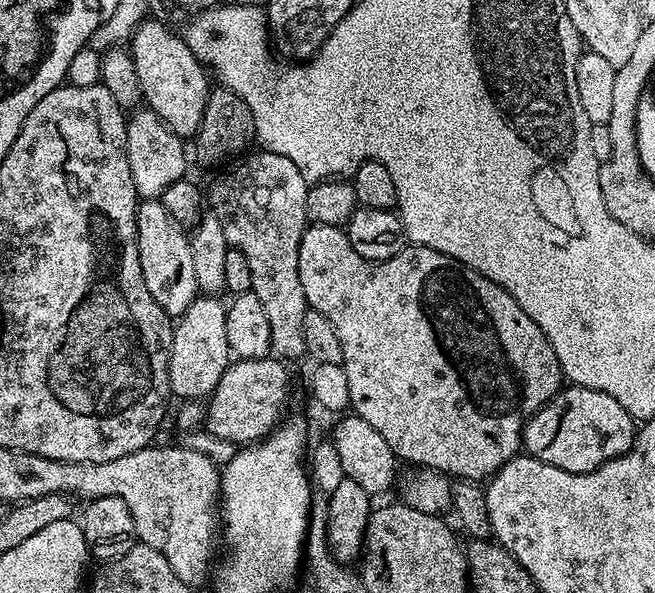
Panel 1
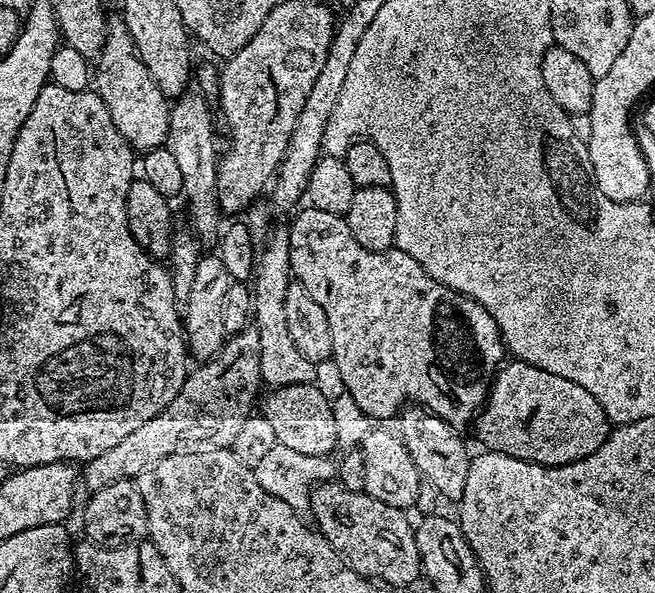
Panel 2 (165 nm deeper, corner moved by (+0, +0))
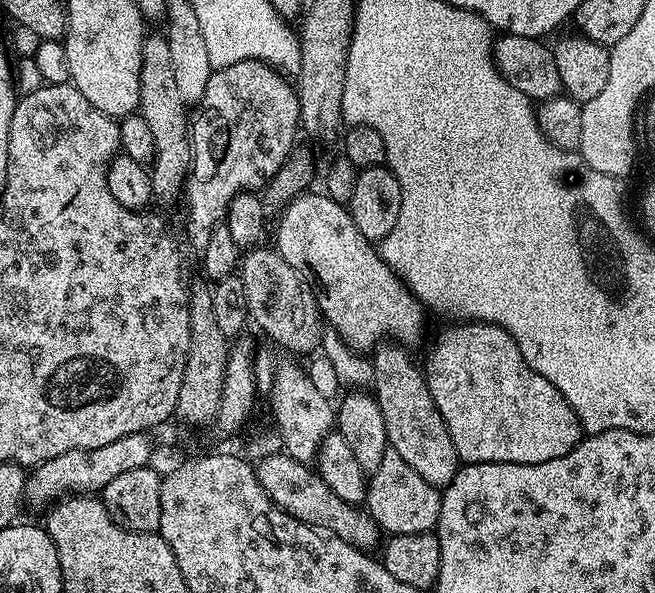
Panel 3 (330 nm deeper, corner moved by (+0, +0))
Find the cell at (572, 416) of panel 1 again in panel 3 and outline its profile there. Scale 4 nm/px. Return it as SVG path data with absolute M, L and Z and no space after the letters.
M456 323L437 334L422 371L459 459L464 464L541 464L574 450L582 439L575 410L522 358L518 342L493 324Z

